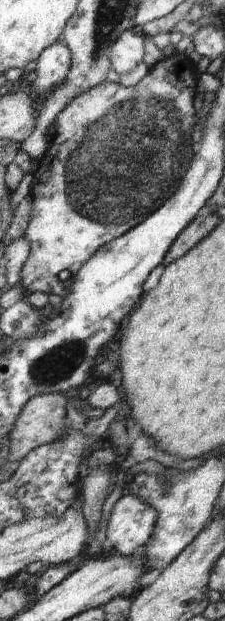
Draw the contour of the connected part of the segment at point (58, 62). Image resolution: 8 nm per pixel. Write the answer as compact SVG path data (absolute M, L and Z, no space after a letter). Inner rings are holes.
M65 42L55 43L38 58L35 70L37 78L31 86L31 95L36 108L39 108L41 100L50 90L66 81L73 63L72 59L73 55Z

